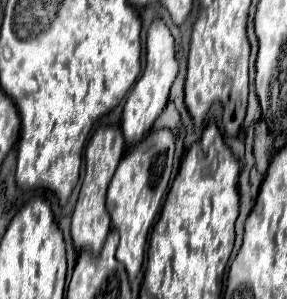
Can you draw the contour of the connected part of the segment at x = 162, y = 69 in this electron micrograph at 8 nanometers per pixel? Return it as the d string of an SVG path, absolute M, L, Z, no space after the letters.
M158 18L152 22L152 26L148 30L146 68L144 68L142 76L138 78L138 82L134 84L134 90L128 94L128 100L124 104L122 132L124 132L126 146L138 144L150 132L154 120L160 116L160 112L164 110L164 106L168 102L168 92L170 92L170 86L172 86L176 74L178 74L178 62L174 58L174 38L172 38L168 26Z

